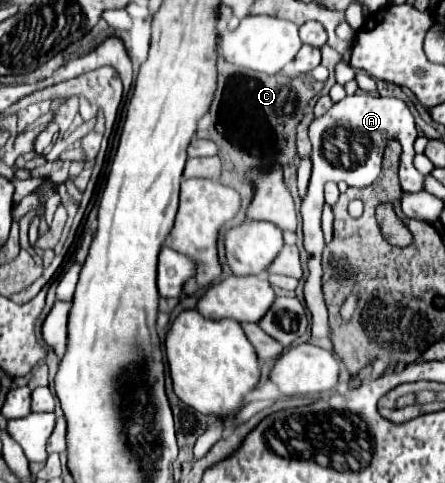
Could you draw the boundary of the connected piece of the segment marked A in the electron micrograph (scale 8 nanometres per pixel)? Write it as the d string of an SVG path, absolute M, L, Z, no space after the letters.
M353 94L337 104L333 104L321 118L315 118L309 124L309 138L313 144L313 174L309 182L307 196L301 204L303 216L303 248L309 256L309 276L305 280L303 292L307 310L311 314L311 332L315 338L329 338L329 320L327 320L327 306L323 302L321 292L321 252L325 248L323 232L321 232L321 206L323 206L323 184L325 180L333 182L347 182L347 186L369 186L375 176L381 172L381 158L383 150L389 140L401 142L401 187L405 192L417 193L424 190L424 178L413 166L413 142L417 138L417 128L413 114L409 112L407 104L399 98L383 98L371 94Z

